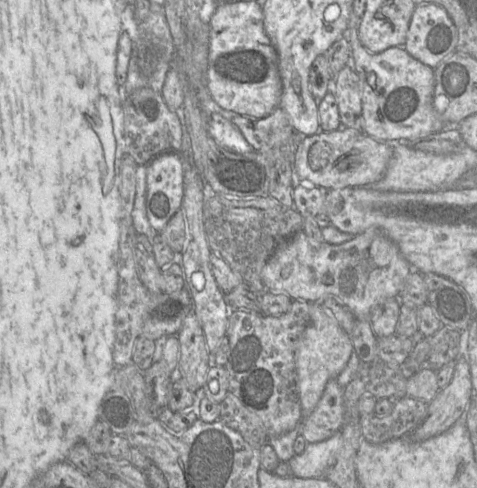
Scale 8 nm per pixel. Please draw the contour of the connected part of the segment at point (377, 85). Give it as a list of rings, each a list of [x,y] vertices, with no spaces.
[[[352,10],[350,17],[349,17],[347,29],[344,32],[344,37],[347,40],[347,42],[349,43],[352,67],[359,76],[359,90],[360,90],[361,102],[362,102],[363,132],[372,138],[376,138],[380,141],[385,141],[385,143],[395,145],[396,143],[398,143],[398,141],[414,142],[414,141],[417,141],[429,134],[441,132],[444,129],[457,129],[458,124],[449,123],[449,122],[446,122],[445,120],[443,120],[441,115],[436,111],[436,109],[433,106],[434,86],[435,86],[434,69],[421,63],[414,57],[412,57],[404,49],[404,47],[391,47],[381,53],[368,52],[362,46],[362,44],[359,40],[359,36],[358,36],[359,23],[360,23],[360,21],[357,20],[357,16],[355,16],[355,14],[353,13],[353,10]]]

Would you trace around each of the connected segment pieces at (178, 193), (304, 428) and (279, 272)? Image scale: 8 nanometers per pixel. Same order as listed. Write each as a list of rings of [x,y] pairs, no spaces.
[[[164,152],[155,156],[146,170],[146,215],[152,228],[160,233],[182,206],[185,157],[178,152]]]
[[[335,379],[326,384],[313,410],[300,422],[300,434],[307,444],[324,441],[340,431],[344,416],[344,388]]]
[[[370,228],[341,244],[323,242],[319,247],[313,247],[300,230],[277,246],[261,271],[261,280],[266,291],[285,294],[292,300],[312,303],[336,297],[359,320],[369,319],[372,309],[386,298],[399,298],[412,271],[398,246],[377,228]]]

